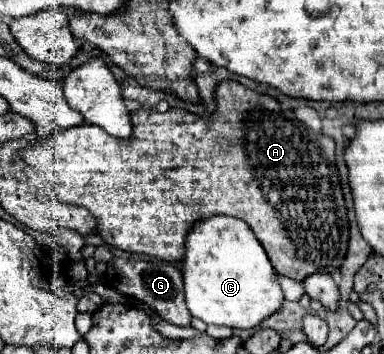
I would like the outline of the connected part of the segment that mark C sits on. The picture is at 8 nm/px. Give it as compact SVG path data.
M212 215L190 227L182 257L182 281L190 315L208 325L250 329L278 311L284 301L278 273L264 247L242 219L228 215Z

